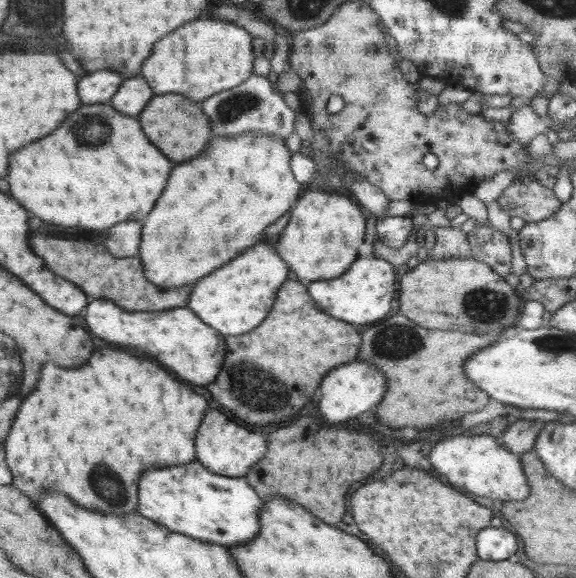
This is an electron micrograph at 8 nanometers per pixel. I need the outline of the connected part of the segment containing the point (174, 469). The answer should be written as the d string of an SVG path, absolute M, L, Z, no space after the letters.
M197 459L167 468L150 468L138 480L139 515L195 540L225 548L250 542L258 534L262 504L246 476L220 475L206 469Z

